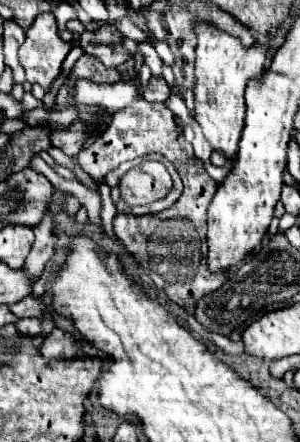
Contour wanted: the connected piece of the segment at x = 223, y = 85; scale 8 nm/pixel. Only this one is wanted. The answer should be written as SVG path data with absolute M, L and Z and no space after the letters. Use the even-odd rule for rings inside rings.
M197 20L197 48L195 48L195 112L197 122L211 142L213 150L223 150L231 160L237 154L237 142L243 130L245 120L245 86L247 80L259 76L263 72L267 56L271 56L269 44L257 40L251 46L243 46L241 40L221 32L221 28L213 28L213 24L205 24L205 20Z

